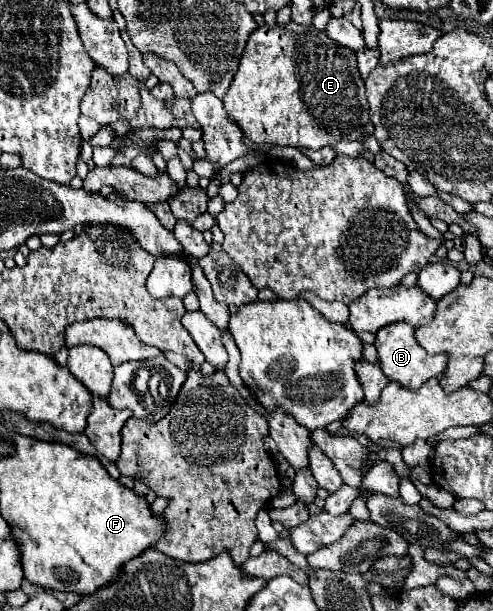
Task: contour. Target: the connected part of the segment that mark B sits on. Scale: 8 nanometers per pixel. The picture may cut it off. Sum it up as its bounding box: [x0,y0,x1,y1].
[375,323,447,389]

